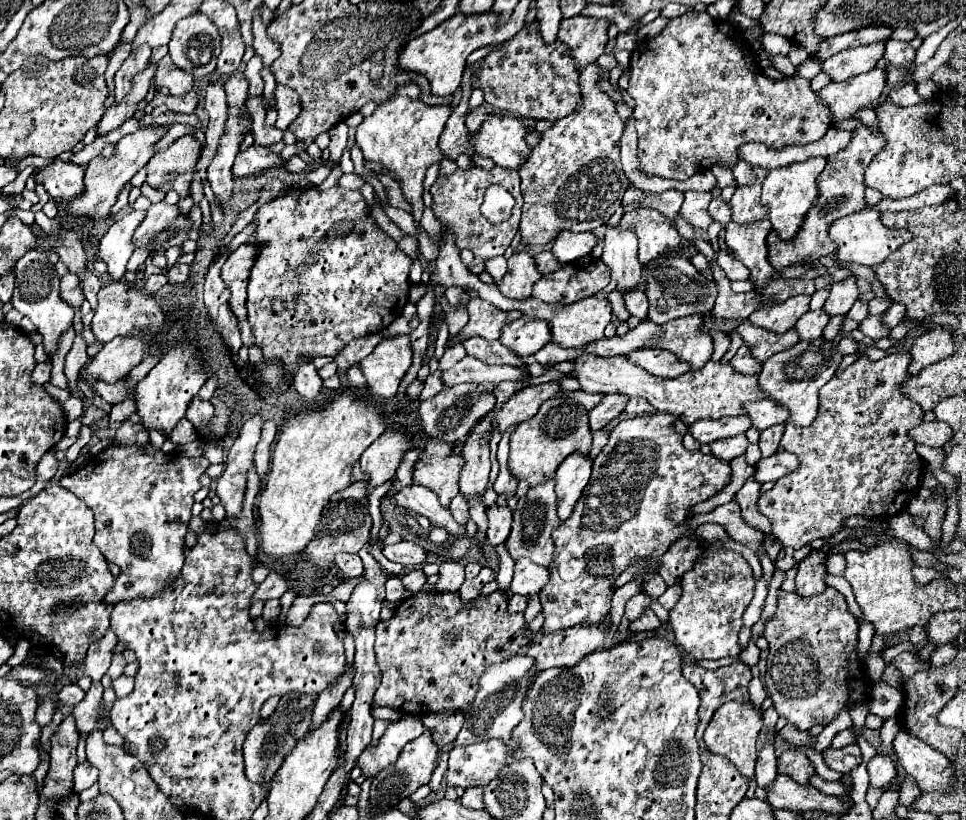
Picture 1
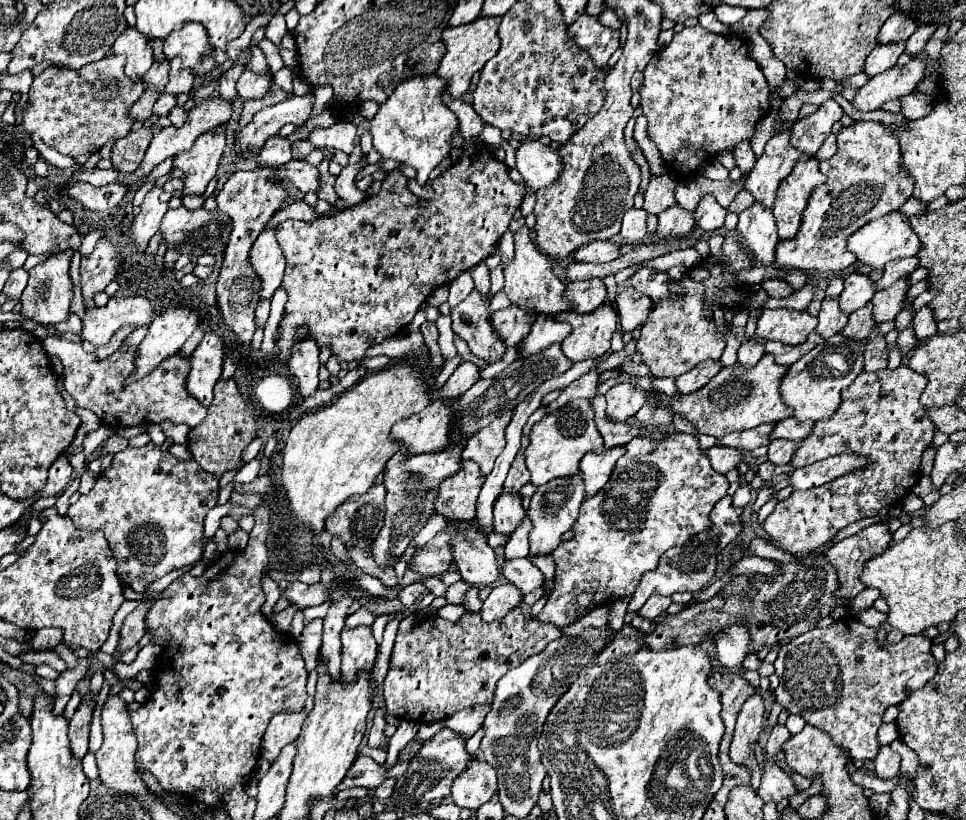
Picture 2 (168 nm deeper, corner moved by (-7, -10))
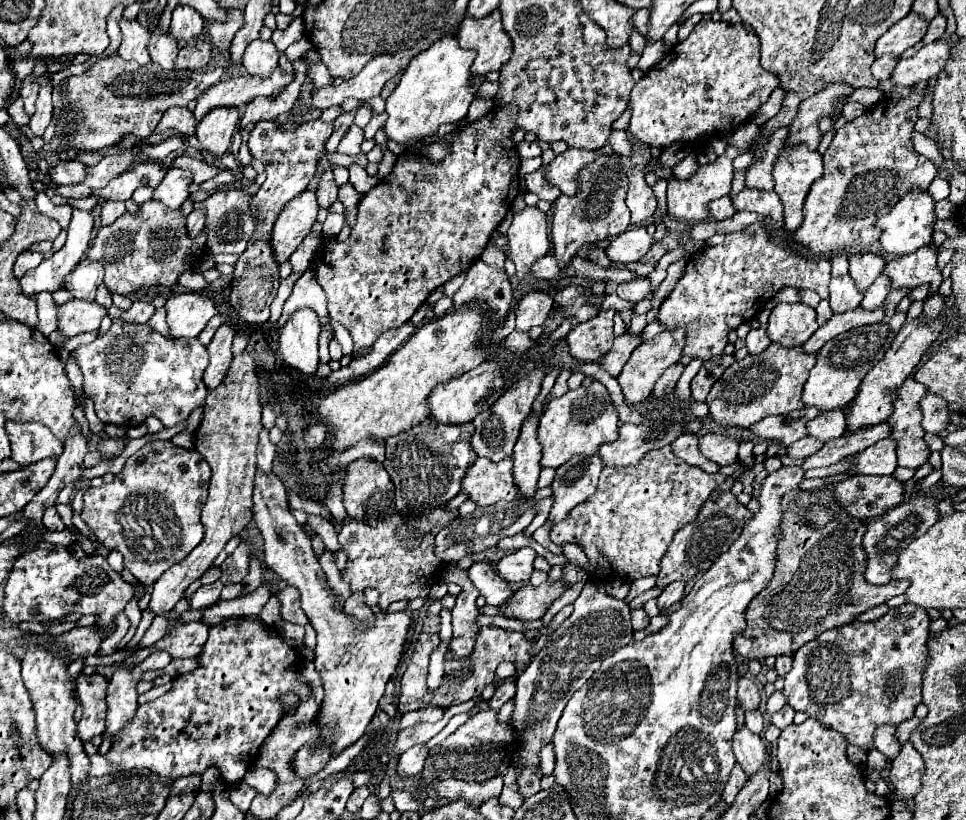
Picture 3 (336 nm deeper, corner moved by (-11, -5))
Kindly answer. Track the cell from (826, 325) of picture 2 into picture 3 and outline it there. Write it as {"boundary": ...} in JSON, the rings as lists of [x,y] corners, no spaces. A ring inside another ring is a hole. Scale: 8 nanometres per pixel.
{"boundary":[[[850,274],[830,280],[830,306],[832,306],[834,314],[858,308],[862,302],[862,296],[864,296],[864,292],[858,290],[858,286]]]}

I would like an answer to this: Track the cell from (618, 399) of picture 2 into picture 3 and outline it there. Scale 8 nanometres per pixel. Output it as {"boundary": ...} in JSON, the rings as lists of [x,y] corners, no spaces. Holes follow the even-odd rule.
{"boundary":[[[674,328],[674,330],[664,330],[660,332],[658,336],[654,336],[652,340],[646,340],[642,342],[630,356],[630,360],[626,362],[622,374],[618,376],[618,382],[620,382],[620,388],[624,392],[624,398],[632,404],[640,404],[644,402],[650,394],[652,394],[652,388],[654,388],[654,382],[662,376],[662,372],[676,364],[680,358],[682,358],[682,350],[684,350],[684,338],[686,338],[686,332],[684,328]]]}

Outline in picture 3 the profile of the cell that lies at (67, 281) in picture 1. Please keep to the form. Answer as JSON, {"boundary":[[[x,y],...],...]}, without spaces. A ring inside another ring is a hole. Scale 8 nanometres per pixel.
{"boundary":[[[148,200],[142,206],[138,206],[136,214],[126,212],[114,224],[104,226],[96,234],[96,238],[92,240],[90,250],[88,250],[88,258],[96,260],[104,266],[104,270],[106,270],[104,284],[110,292],[128,296],[138,288],[152,288],[152,286],[172,288],[174,284],[178,284],[178,278],[186,270],[194,270],[198,266],[200,260],[194,260],[194,258],[202,256],[204,252],[206,252],[206,230],[202,230],[198,238],[190,238],[188,230],[186,230],[186,216],[182,216],[182,208],[170,210],[158,200]]]}

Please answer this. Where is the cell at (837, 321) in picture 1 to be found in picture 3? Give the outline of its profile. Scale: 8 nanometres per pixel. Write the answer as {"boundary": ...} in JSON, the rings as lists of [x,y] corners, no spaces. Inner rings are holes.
{"boundary":[[[880,274],[880,276],[874,280],[874,284],[866,290],[864,300],[862,300],[860,306],[866,308],[866,310],[876,310],[878,306],[884,304],[888,292],[890,292],[890,280],[888,280],[886,274]]]}

